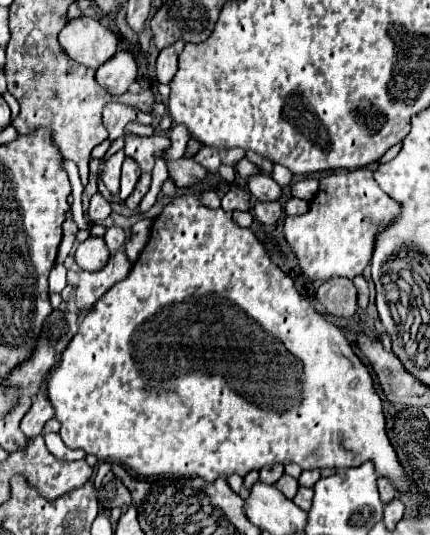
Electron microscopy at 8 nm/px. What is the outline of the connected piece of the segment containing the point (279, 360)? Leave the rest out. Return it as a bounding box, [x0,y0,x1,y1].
[41,195,411,497]

